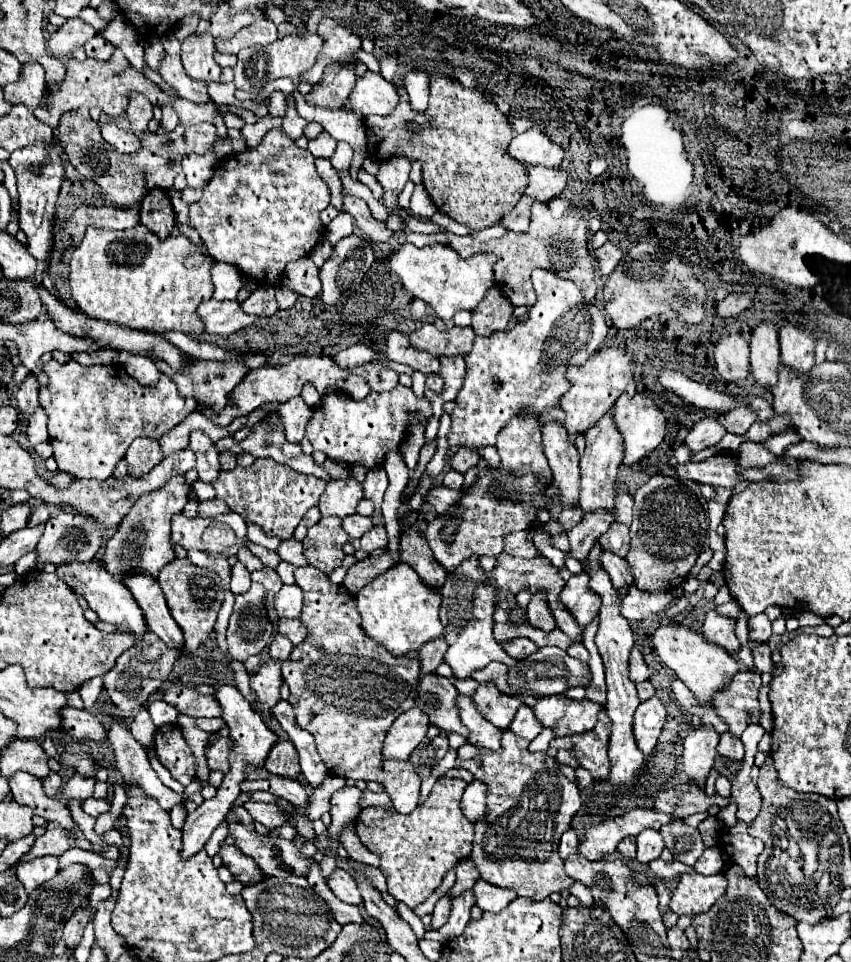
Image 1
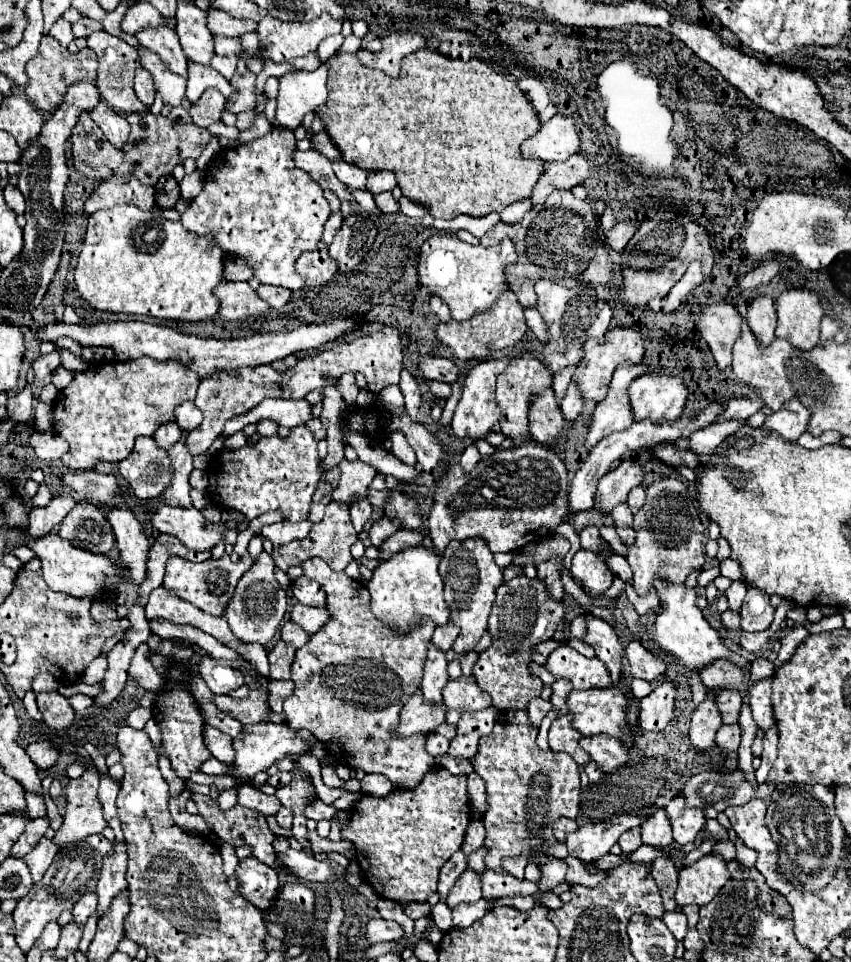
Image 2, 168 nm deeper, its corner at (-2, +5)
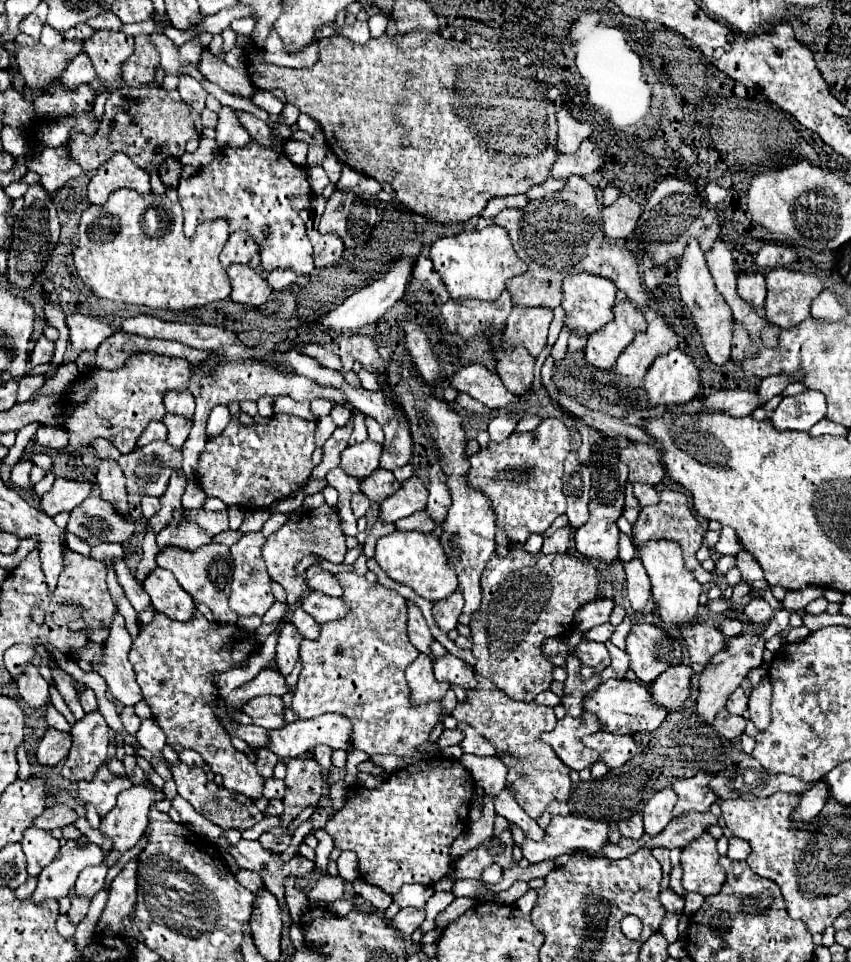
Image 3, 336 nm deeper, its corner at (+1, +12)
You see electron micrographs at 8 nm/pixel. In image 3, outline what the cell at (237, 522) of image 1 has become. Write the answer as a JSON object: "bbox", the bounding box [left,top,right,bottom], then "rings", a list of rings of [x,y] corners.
{"bbox":[141,496,161,518],"rings":[[[145,496],[145,498],[141,500],[141,508],[143,508],[143,516],[145,516],[145,518],[151,518],[151,516],[157,514],[159,508],[161,508],[159,498],[155,498],[155,496]]]}

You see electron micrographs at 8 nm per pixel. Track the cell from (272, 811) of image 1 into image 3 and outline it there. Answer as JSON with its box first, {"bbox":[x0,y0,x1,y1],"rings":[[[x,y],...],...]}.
{"bbox":[129,612,263,800],"rings":[[[155,612],[153,622],[133,640],[129,660],[135,668],[143,700],[163,728],[167,744],[175,752],[199,752],[211,770],[223,776],[229,792],[259,800],[263,796],[263,778],[257,774],[255,764],[233,748],[229,734],[213,714],[213,702],[219,698],[213,674],[241,666],[253,652],[257,652],[255,636],[243,634],[237,626],[213,626],[201,612],[195,612],[189,622],[177,622]]]}

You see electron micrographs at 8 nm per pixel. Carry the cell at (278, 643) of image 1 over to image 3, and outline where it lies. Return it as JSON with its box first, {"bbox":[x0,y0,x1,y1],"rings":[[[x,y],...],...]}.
{"bbox":[291,606,319,640],"rings":[[[299,606],[293,610],[291,614],[291,624],[301,632],[303,638],[309,638],[309,640],[315,640],[319,636],[319,624]]]}

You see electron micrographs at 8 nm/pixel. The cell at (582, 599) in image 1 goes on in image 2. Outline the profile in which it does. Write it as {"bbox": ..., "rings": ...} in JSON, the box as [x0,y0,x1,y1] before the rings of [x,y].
{"bbox":[572,549,614,597],"rings":[[[580,549],[572,559],[572,573],[576,579],[584,583],[584,591],[590,597],[604,595],[604,591],[612,585],[614,575],[612,571],[608,571],[608,565],[606,565],[608,555],[612,555],[612,551]]]}

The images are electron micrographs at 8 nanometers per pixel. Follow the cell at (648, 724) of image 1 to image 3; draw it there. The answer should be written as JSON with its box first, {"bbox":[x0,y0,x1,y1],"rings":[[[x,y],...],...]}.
{"bbox":[651,664,693,710],"rings":[[[679,664],[679,666],[671,666],[669,670],[665,670],[651,686],[651,698],[657,706],[665,708],[665,710],[677,710],[683,706],[683,702],[689,696],[689,678],[691,678],[693,670],[691,666]]]}

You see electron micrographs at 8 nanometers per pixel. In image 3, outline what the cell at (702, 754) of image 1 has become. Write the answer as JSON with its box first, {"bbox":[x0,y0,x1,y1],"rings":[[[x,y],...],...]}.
{"bbox":[697,628,765,724],"rings":[[[749,628],[749,630],[745,630],[737,638],[727,638],[725,644],[727,644],[725,652],[719,652],[717,656],[713,656],[713,660],[705,666],[705,670],[699,676],[697,716],[699,716],[699,722],[703,722],[703,724],[711,724],[715,720],[717,712],[725,708],[725,700],[733,692],[733,688],[737,688],[743,682],[743,678],[747,676],[747,672],[751,668],[757,668],[757,666],[763,664],[761,658],[763,658],[765,640],[761,638],[759,632],[755,632],[755,630]]]}

